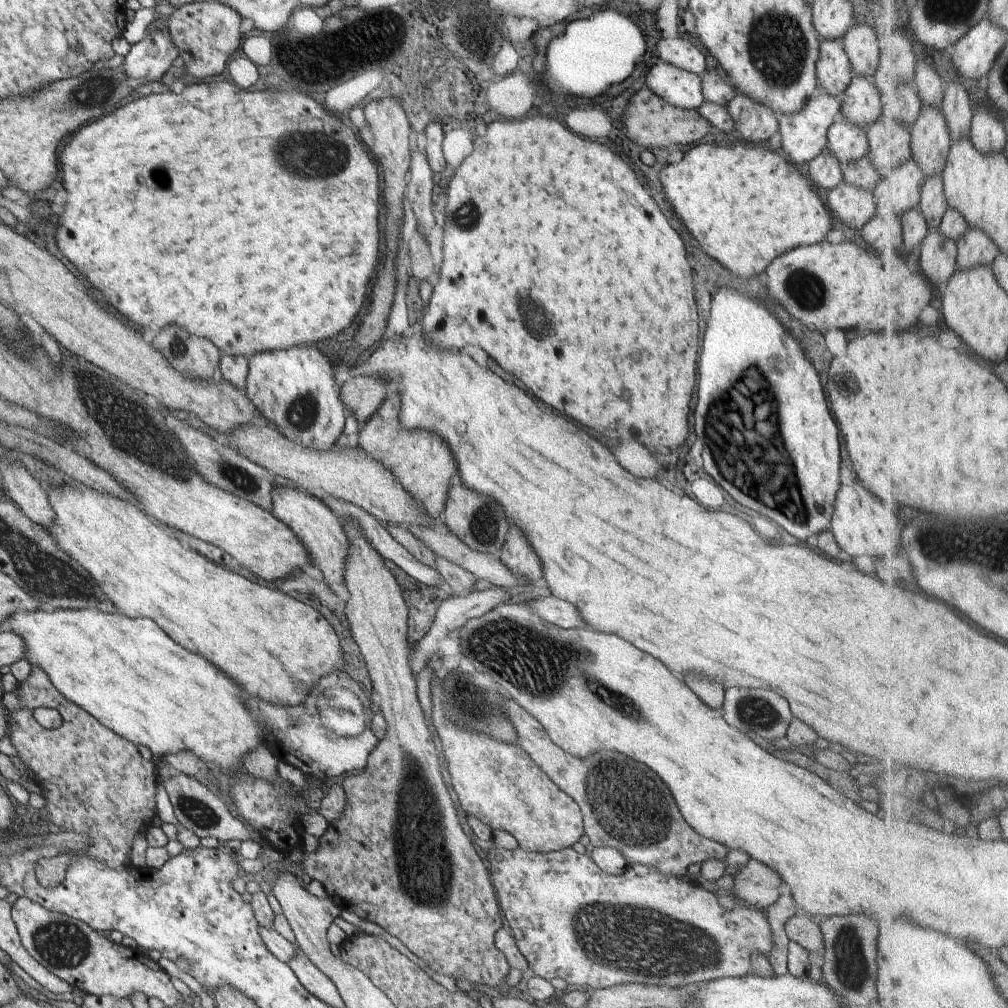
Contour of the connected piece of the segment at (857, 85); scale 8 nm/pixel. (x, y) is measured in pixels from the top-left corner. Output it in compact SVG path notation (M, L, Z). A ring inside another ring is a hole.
M853 75L841 96L840 117L866 130L881 115L881 100L871 78Z

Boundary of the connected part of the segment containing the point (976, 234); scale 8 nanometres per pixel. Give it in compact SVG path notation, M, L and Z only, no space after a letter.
M974 228L959 240L959 245L959 263L962 271L978 267L992 267L1003 253L987 232Z

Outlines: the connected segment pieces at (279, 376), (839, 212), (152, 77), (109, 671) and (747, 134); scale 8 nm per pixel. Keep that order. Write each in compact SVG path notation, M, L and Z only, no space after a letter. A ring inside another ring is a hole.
M296 345L281 351L264 351L247 358L249 373L245 394L268 424L275 426L288 440L317 451L329 451L343 432L346 408L341 401L340 386L334 382L328 359L314 345Z
M844 182L828 192L826 204L853 235L860 234L863 226L876 216L873 193Z
M156 29L131 46L121 66L125 75L141 86L173 76L172 62L178 55L167 31Z
M38 609L34 612L23 612L13 614L6 620L4 629L18 633L25 640L27 660L30 664L42 668L49 676L51 683L69 700L89 712L97 718L106 728L114 734L129 740L132 744L142 745L148 748L154 756L164 759L168 755L188 751L202 759L209 766L210 770L222 778L222 775L230 775L240 770L244 770L242 760L248 752L256 750L258 746L264 746L265 726L259 721L245 705L246 692L234 679L223 673L215 664L212 664L205 656L190 652L187 648L182 648L170 636L152 620L146 617L132 618L122 613L103 613L96 609L58 609L55 611L43 611Z
M737 92L725 107L733 120L733 137L762 145L778 132L779 121L775 112L742 93Z

